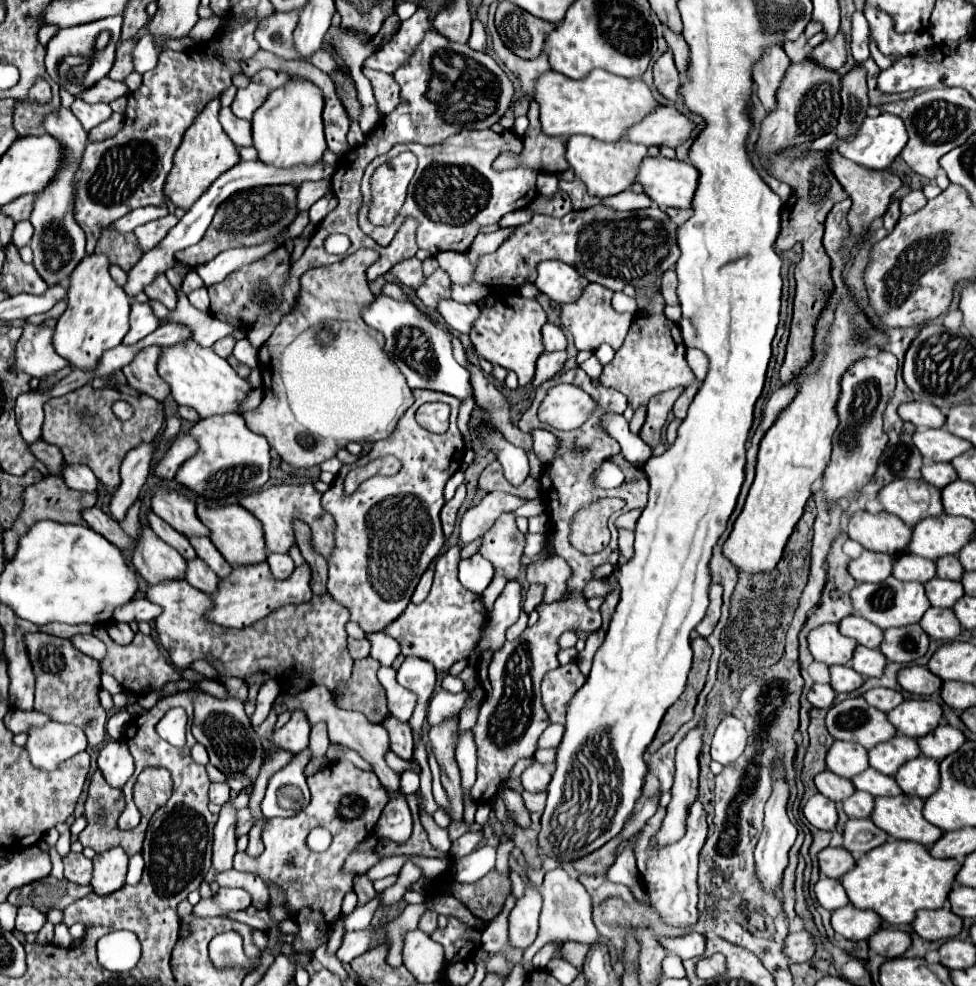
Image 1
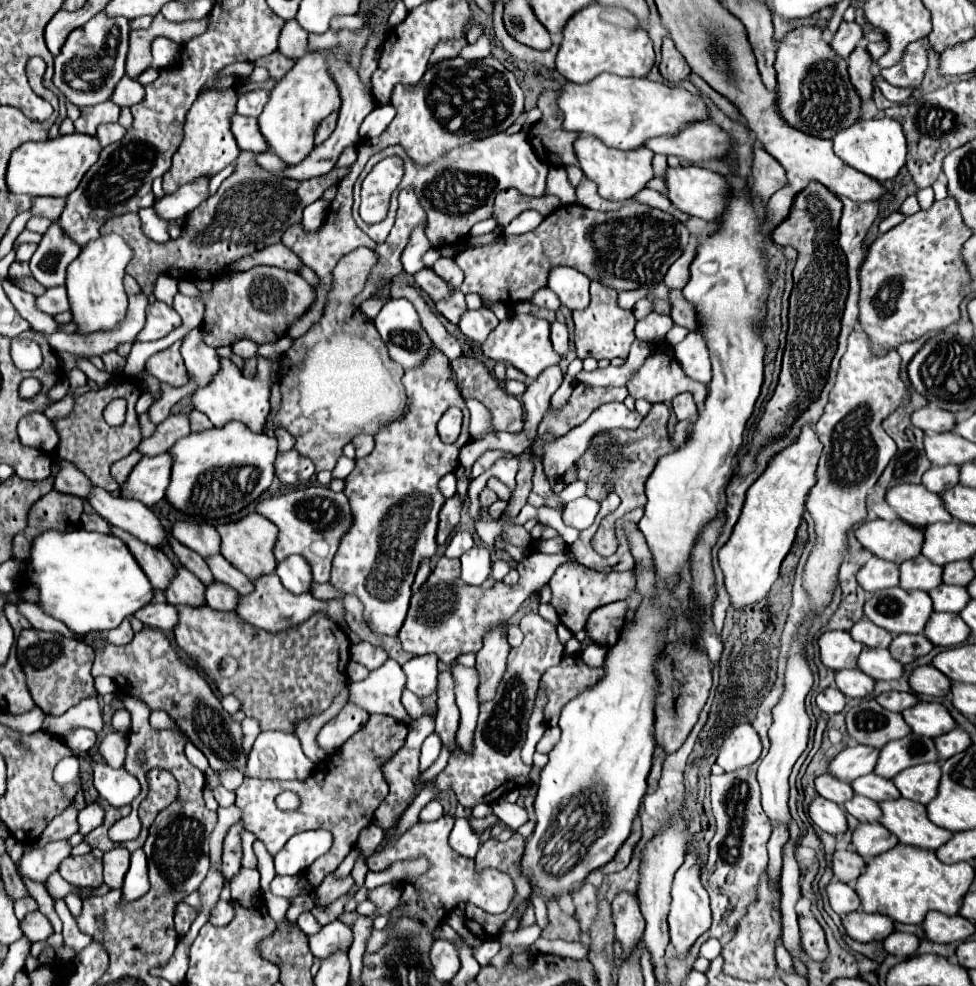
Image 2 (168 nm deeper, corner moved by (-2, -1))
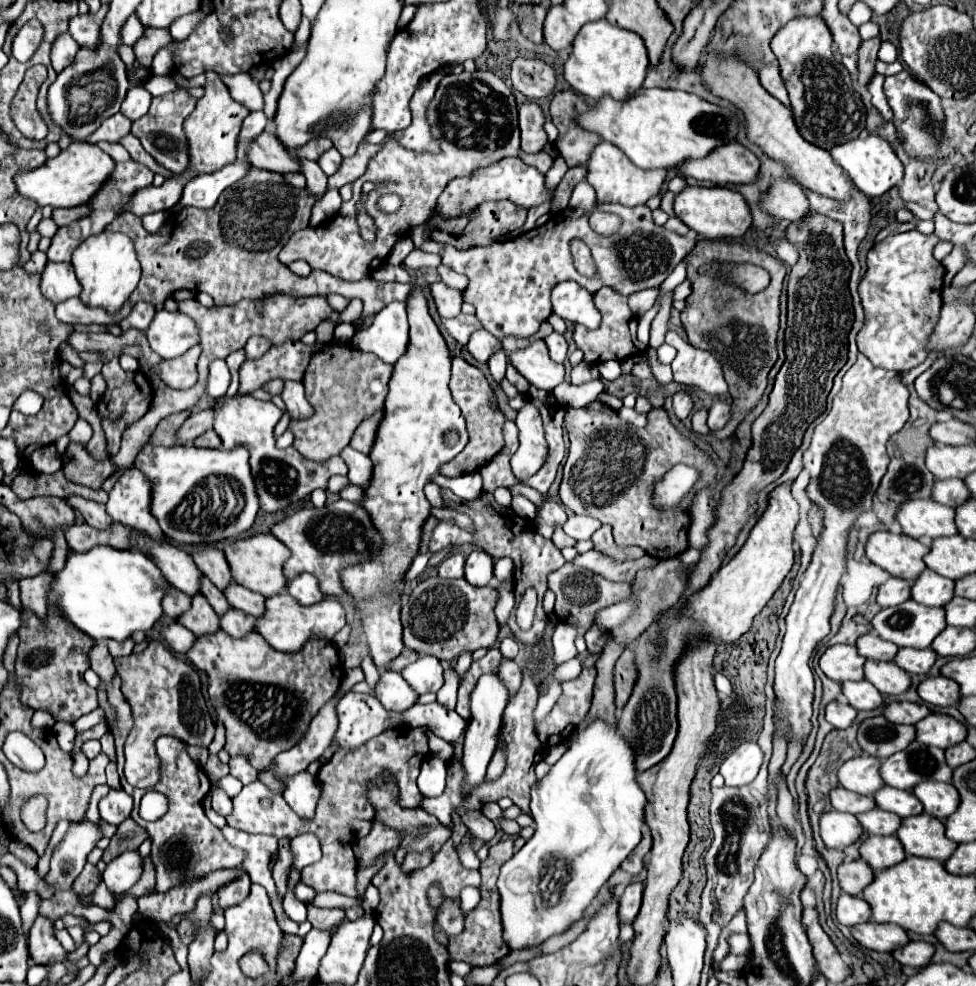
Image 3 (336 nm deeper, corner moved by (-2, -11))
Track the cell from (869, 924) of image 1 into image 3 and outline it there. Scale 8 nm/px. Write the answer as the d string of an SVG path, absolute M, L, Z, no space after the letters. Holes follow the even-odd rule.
M864 922L858 926L852 926L852 936L868 950L876 952L892 952L894 948L900 948L902 944L908 944L908 936L902 928L896 924L876 924L876 922Z

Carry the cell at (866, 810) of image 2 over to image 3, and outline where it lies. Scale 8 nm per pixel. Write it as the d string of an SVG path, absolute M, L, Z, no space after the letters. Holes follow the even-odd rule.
M880 808L862 812L856 816L856 820L868 834L896 834L898 824L900 824L900 818L896 814L880 810Z

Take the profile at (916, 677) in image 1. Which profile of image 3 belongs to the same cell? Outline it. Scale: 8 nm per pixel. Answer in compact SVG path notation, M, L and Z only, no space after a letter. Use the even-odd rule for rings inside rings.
M936 676L936 678L926 678L918 684L918 696L926 704L950 706L950 704L958 704L960 688L954 680L948 680L944 676Z

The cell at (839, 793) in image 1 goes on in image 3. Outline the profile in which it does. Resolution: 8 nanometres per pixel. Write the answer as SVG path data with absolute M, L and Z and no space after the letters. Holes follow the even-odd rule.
M834 788L830 790L830 804L838 812L848 812L848 814L858 814L866 812L868 808L874 808L874 800L870 796L862 796L856 792L850 792L846 788Z

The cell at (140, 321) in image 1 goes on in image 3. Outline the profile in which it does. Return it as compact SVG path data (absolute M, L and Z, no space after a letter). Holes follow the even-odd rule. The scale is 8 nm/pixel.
M158 310L146 330L150 348L162 358L176 358L198 342L198 328L182 312Z

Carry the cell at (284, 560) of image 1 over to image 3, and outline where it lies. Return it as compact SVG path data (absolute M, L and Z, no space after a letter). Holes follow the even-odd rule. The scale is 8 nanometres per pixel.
M302 572L302 574L298 574L294 580L290 580L290 582L286 584L286 590L288 590L288 594L290 594L292 598L296 598L302 606L310 606L310 604L320 602L320 600L324 598L324 594L322 594L320 588L318 588L318 580L316 580L312 574L308 574L308 572Z

